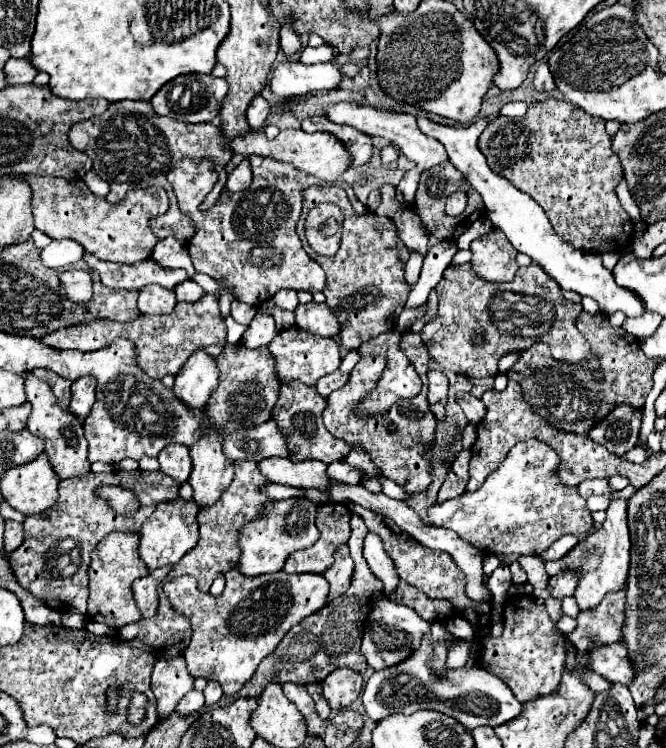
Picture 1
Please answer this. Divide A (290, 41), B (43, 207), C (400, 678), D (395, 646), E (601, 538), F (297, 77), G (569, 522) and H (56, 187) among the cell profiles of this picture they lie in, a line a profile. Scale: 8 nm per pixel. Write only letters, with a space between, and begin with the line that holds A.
A
B H
C
D
E
F
G

